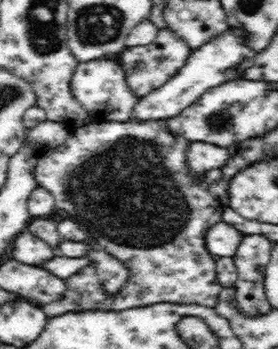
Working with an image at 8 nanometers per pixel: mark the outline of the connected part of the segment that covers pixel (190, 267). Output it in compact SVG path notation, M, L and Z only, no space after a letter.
M130 119L126 122L112 122L92 121L90 124L84 125L79 129L73 129L70 132L70 136L59 145L55 147L55 150L41 153L39 161L37 161L37 167L35 167L35 181L39 183L39 187L49 191L55 198L55 203L59 209L67 211L69 217L79 223L81 227L85 227L89 231L89 235L97 241L99 247L103 247L105 251L111 251L111 255L121 259L121 262L129 268L129 279L125 283L126 287L120 290L120 293L110 299L109 308L107 310L121 311L129 308L145 307L153 305L154 303L201 303L205 307L214 308L217 305L217 299L221 293L221 285L217 283L217 277L215 277L215 261L213 257L207 253L205 249L205 233L209 231L211 225L219 223L221 221L221 203L219 199L213 195L213 192L209 191L209 185L215 183L217 179L221 179L221 169L215 169L213 173L207 173L203 185L195 185L189 177L191 177L189 168L187 168L187 147L189 141L180 135L173 135L168 130L167 119L161 119L161 121L135 121Z

